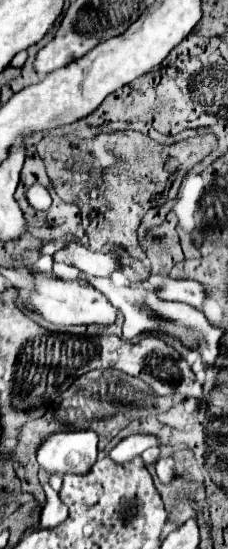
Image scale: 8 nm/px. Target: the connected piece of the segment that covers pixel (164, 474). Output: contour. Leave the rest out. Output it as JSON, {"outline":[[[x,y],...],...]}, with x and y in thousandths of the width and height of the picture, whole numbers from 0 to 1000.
{"outline":[[[702,832],[680,843],[684,863],[702,876],[737,882],[763,871],[763,838]]]}

